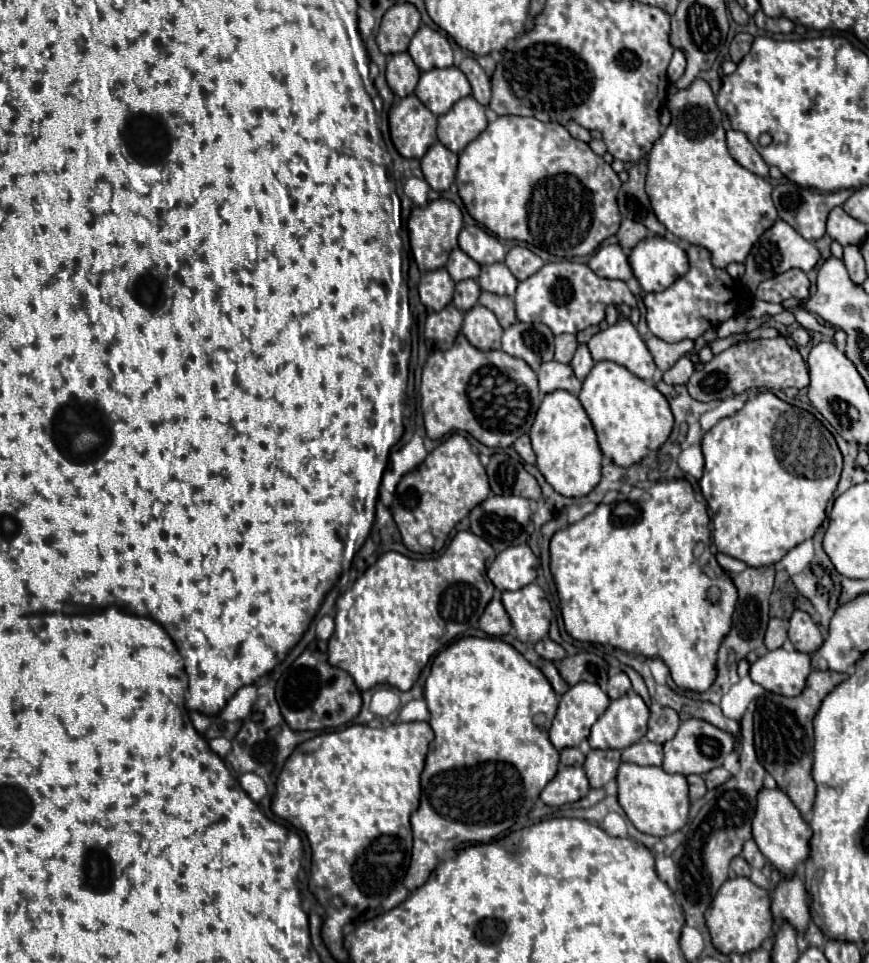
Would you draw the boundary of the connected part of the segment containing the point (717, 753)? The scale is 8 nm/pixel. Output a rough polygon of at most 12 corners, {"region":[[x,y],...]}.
{"region":[[689,718],[663,744],[665,772],[705,774],[723,764],[733,736]]}

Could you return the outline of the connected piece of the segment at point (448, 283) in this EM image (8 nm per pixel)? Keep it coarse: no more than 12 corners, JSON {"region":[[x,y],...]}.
{"region":[[445,268],[421,276],[419,296],[431,310],[453,300],[455,282]]}

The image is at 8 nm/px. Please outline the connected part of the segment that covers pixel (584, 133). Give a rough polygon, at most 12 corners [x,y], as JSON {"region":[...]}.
{"region":[[569,122],[567,130],[573,138],[589,142],[589,130],[577,122]]}

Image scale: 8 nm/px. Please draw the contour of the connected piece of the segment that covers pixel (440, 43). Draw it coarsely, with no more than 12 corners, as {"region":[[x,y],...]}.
{"region":[[421,26],[407,52],[421,72],[453,66],[449,40]]}

